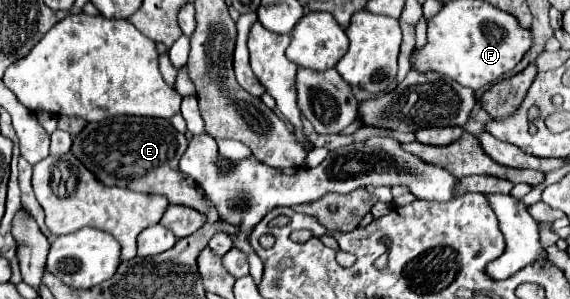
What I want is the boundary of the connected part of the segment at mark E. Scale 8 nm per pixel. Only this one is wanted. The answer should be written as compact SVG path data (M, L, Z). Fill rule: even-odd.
M115 116L113 120L91 122L73 138L71 152L81 164L95 174L105 186L121 186L143 194L161 194L171 204L185 204L207 216L207 222L217 222L219 214L201 194L193 178L185 178L179 170L179 158L187 148L187 138L165 118Z

